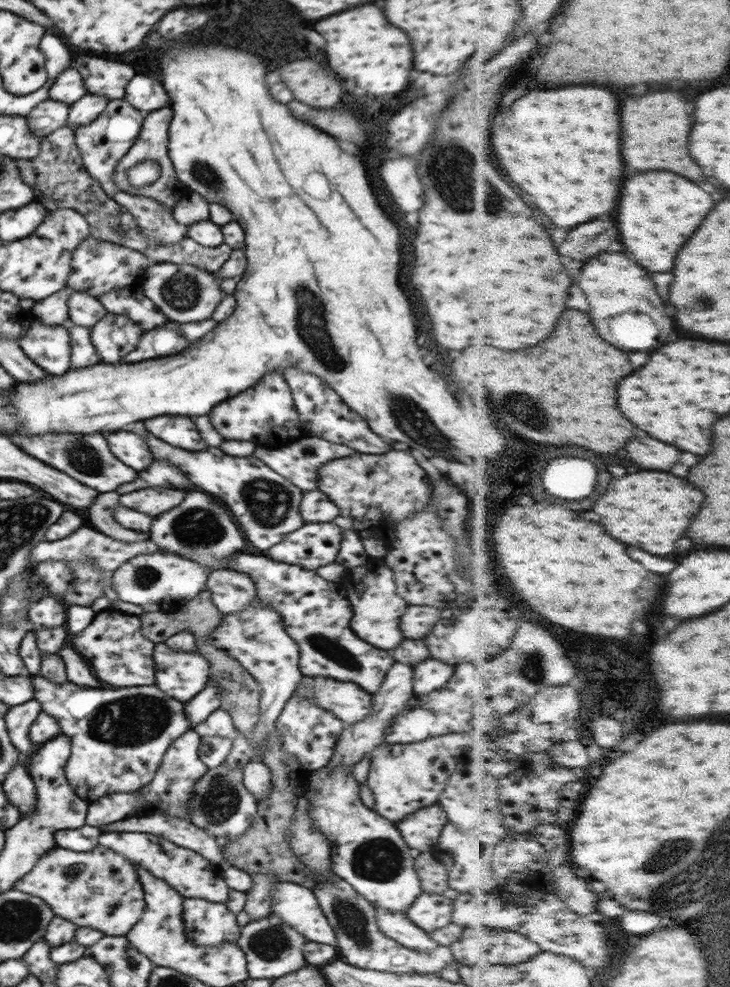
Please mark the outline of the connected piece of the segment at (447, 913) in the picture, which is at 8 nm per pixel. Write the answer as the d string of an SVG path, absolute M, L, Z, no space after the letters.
M423 891L405 913L415 926L430 934L451 923L452 901L452 894L446 898L444 894Z

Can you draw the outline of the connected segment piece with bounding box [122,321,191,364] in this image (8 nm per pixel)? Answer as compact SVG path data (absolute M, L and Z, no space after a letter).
M168 321L164 325L156 327L156 330L146 332L140 338L142 342L136 346L136 350L130 352L128 356L124 356L122 362L128 362L128 364L142 362L142 360L158 358L158 356L170 356L170 354L176 354L180 350L188 348L191 343L179 333L180 327L181 323Z

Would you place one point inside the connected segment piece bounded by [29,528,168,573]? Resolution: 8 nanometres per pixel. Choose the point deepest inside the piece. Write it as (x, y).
(88, 546)

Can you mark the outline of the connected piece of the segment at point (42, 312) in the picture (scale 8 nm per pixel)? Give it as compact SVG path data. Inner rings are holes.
M66 286L61 291L48 296L48 298L36 301L30 310L31 316L48 326L64 324L64 320L69 318L67 302L74 291L76 291L75 288Z

